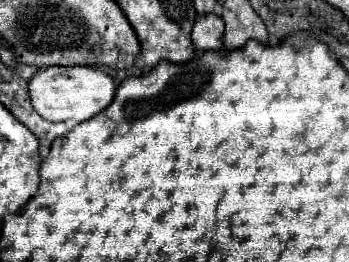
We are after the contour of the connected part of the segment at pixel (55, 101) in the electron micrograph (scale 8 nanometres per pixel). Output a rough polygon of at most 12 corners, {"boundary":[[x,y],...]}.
{"boundary":[[52,66],[28,82],[48,122],[84,122],[116,94],[88,66]]}

